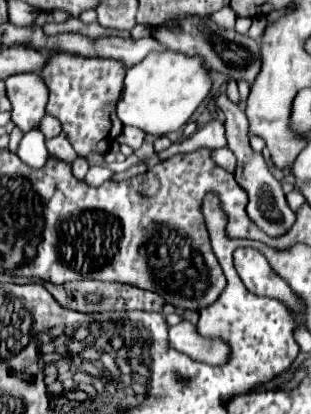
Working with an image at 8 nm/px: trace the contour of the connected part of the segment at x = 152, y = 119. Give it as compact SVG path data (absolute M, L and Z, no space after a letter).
M163 50L163 52L149 52L147 58L143 58L137 66L127 70L125 74L125 86L117 104L117 116L125 126L135 126L145 130L147 134L153 136L167 136L171 132L181 130L191 114L201 106L201 102L209 96L211 92L211 70L207 68L205 60L199 56L187 56L175 50Z

